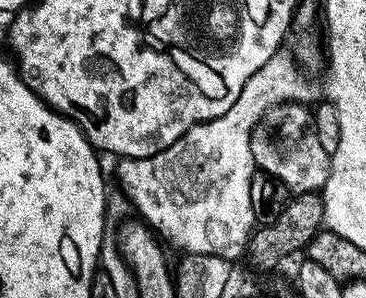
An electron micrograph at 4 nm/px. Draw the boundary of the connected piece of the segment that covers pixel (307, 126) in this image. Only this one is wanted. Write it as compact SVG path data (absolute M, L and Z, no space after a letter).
M304 103L273 105L250 130L250 161L259 172L281 181L293 194L323 190L330 175L332 158L316 134L313 110Z

